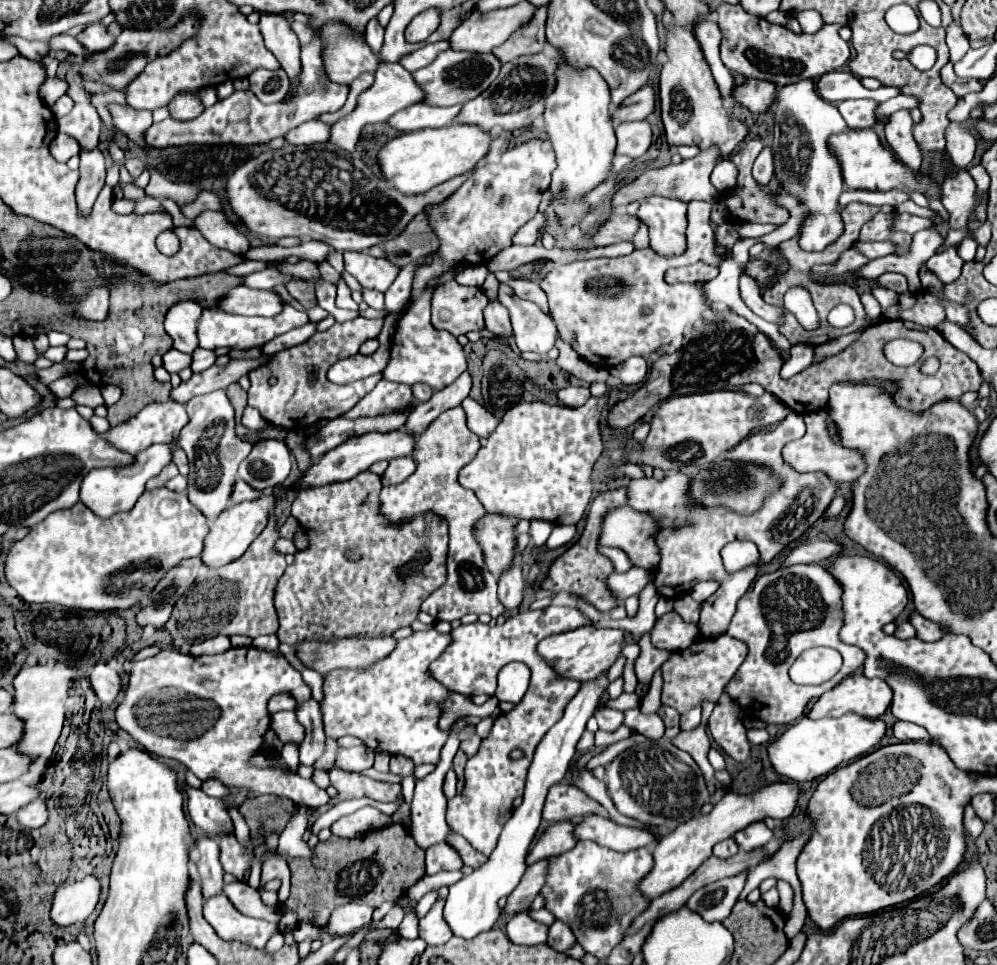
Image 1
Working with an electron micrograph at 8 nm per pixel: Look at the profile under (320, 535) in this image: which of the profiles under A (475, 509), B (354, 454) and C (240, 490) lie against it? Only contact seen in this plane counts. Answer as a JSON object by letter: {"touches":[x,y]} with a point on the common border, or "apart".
{"A":{"touches":[410,520]},"B":{"touches":[333,482]},"C":"apart"}

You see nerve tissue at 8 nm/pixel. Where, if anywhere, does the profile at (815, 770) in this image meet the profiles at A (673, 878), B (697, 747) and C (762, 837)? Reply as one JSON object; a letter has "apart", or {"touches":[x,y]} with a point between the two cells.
{"A":{"touches":[794,782]},"B":"apart","C":"apart"}

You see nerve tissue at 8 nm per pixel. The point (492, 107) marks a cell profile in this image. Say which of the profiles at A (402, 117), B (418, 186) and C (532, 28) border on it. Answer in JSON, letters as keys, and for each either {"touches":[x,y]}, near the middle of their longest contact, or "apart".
{"A":{"touches":[457,113]},"B":{"touches":[474,125]},"C":{"touches":[522,56]}}

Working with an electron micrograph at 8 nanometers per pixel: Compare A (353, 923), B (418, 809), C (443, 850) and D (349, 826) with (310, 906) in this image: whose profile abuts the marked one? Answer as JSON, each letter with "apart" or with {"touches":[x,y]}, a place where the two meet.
{"A":{"touches":[346,904]},"B":{"touches":[414,840]},"C":{"touches":[424,862]},"D":{"touches":[363,833]}}

